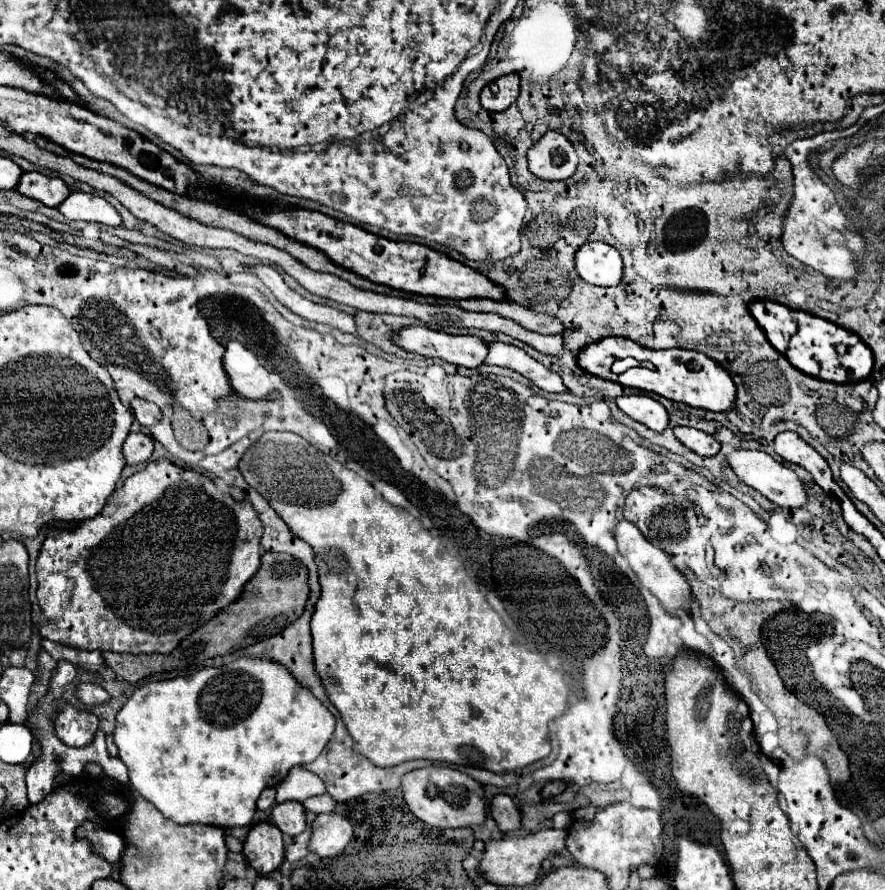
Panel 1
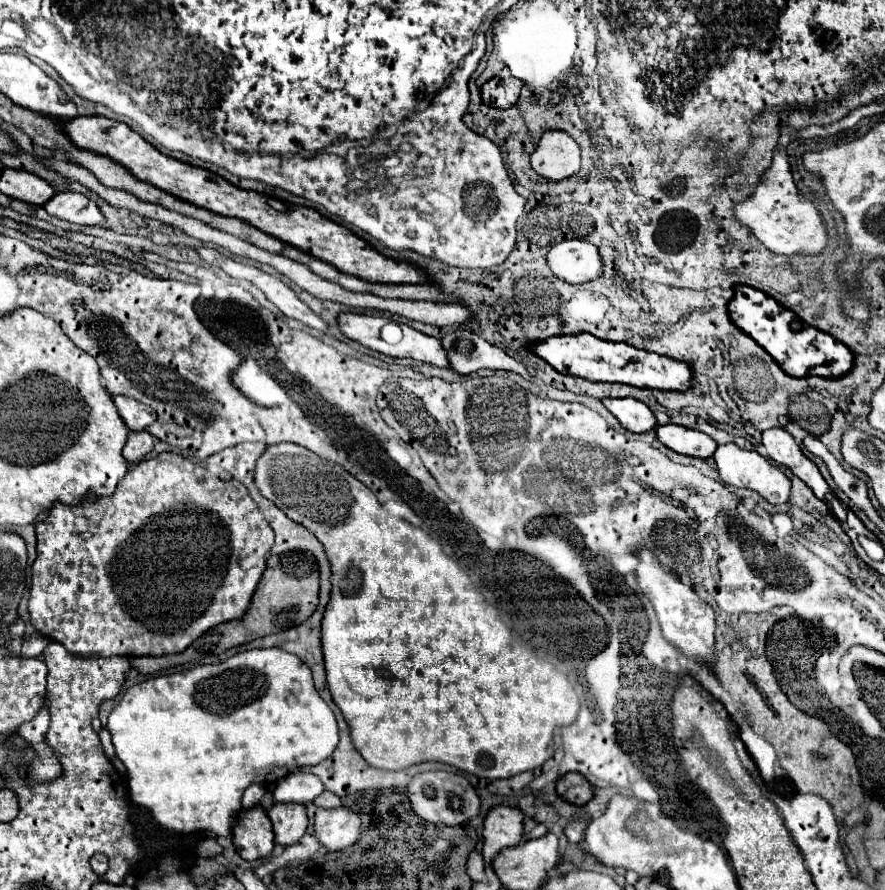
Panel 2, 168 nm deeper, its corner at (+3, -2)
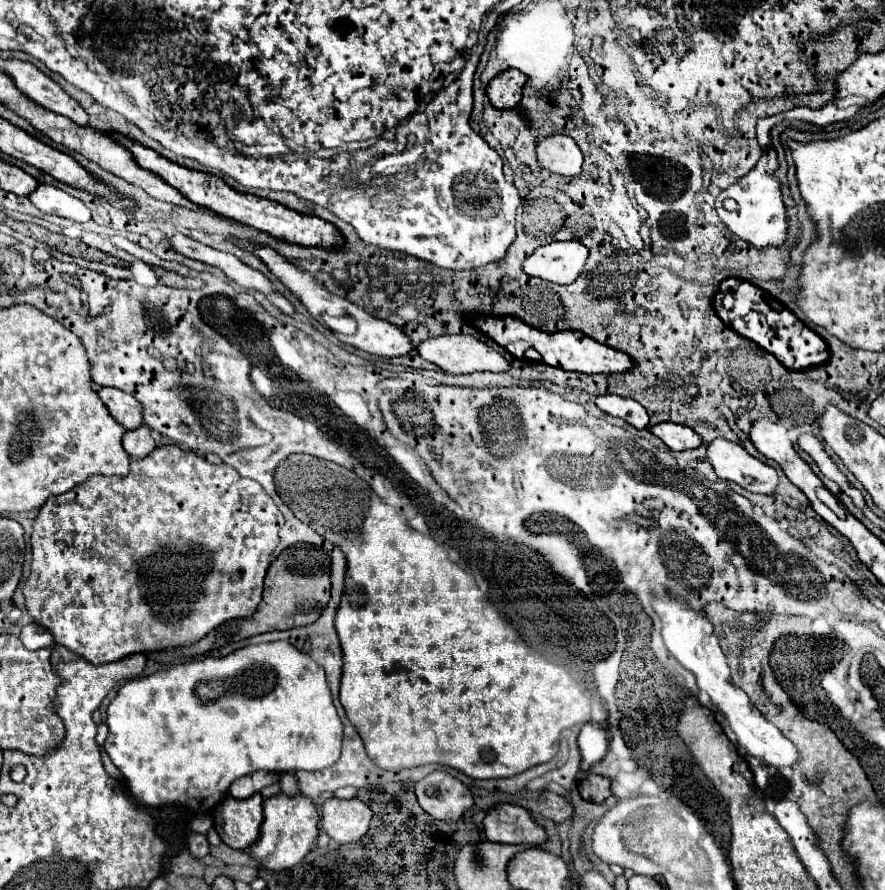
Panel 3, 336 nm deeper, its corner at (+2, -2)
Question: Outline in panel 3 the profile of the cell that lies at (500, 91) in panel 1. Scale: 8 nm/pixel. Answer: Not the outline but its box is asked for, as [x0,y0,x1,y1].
[486,69,526,109]

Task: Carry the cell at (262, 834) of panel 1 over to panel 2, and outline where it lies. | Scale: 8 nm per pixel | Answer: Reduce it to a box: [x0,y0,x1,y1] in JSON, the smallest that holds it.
[233,805,275,861]

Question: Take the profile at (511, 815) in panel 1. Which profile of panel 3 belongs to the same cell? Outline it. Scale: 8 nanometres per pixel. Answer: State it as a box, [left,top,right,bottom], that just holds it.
[484,803,546,845]

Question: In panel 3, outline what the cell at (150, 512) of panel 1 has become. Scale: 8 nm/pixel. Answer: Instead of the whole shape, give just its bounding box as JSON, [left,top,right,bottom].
[22,445,284,665]

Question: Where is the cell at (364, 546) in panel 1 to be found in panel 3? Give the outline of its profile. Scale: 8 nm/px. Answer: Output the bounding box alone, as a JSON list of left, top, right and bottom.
[274,453,590,779]

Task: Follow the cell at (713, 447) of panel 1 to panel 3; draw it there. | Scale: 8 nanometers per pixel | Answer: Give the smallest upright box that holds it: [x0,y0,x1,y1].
[650,423,702,451]

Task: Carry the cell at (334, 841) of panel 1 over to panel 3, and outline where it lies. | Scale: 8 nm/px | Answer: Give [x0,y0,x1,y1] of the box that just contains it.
[320,797,372,845]

